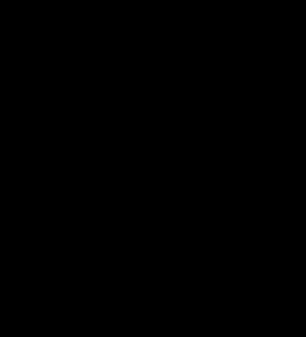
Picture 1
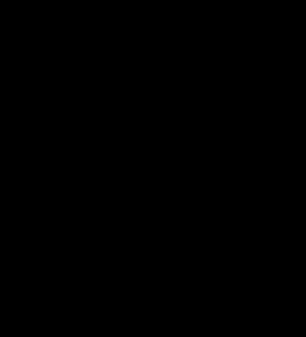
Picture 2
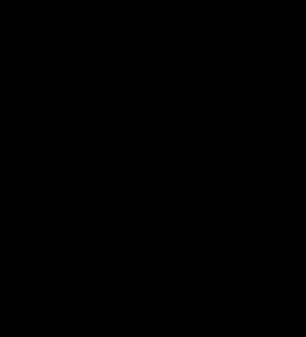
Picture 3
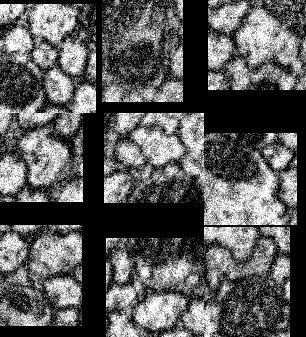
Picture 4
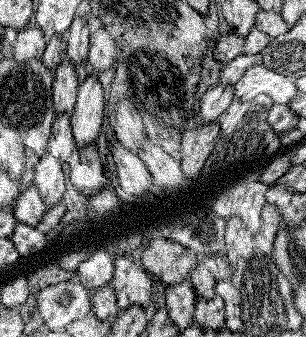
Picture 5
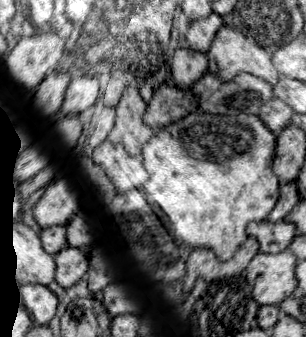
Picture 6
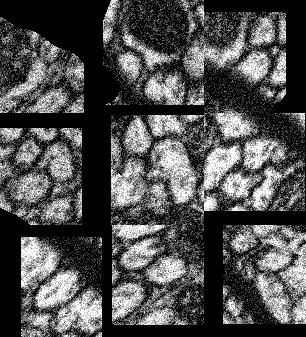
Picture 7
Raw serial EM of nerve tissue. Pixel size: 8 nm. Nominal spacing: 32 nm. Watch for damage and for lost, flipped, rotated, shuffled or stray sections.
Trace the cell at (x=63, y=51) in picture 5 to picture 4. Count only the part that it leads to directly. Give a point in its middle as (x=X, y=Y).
(x=45, y=56)

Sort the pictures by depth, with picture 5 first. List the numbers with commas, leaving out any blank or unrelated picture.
5, 7, 6, 4

